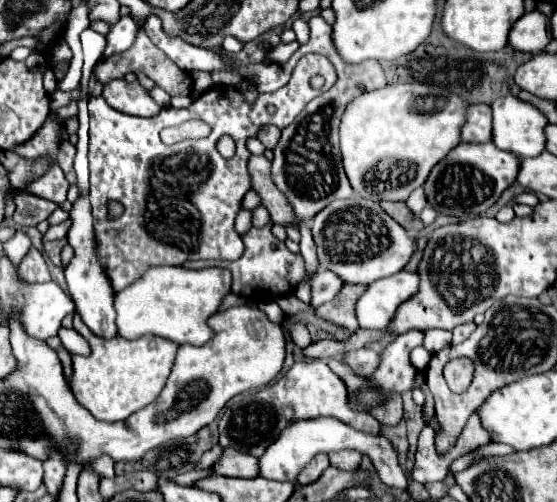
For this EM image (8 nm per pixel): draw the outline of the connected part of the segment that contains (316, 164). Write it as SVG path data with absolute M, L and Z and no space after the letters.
M320 16L310 18L308 26L310 26L310 40L304 46L300 46L286 64L296 66L296 62L302 58L302 54L308 54L308 52L324 54L334 64L334 68L338 72L338 80L326 94L312 100L302 110L302 114L294 120L294 124L290 124L282 130L280 142L274 148L272 180L278 186L278 190L288 198L288 204L292 206L294 216L298 216L298 220L314 218L330 202L352 196L354 190L350 190L350 182L344 174L342 156L340 156L340 148L338 148L338 124L340 124L340 118L342 118L348 102L352 102L356 96L360 96L364 92L386 86L384 72L376 60L366 60L362 64L350 66L350 64L342 62L342 58L338 58L338 54L332 46L332 40L330 40L332 26L326 24Z

